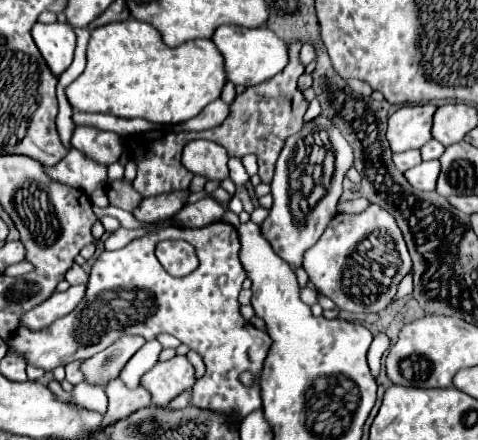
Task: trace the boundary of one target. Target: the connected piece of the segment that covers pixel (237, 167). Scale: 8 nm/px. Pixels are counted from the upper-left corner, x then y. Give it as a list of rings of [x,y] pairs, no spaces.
[[[229,159],[229,171],[231,171],[231,181],[235,185],[245,185],[249,181],[249,175],[245,171],[245,167],[241,165],[241,159]]]

